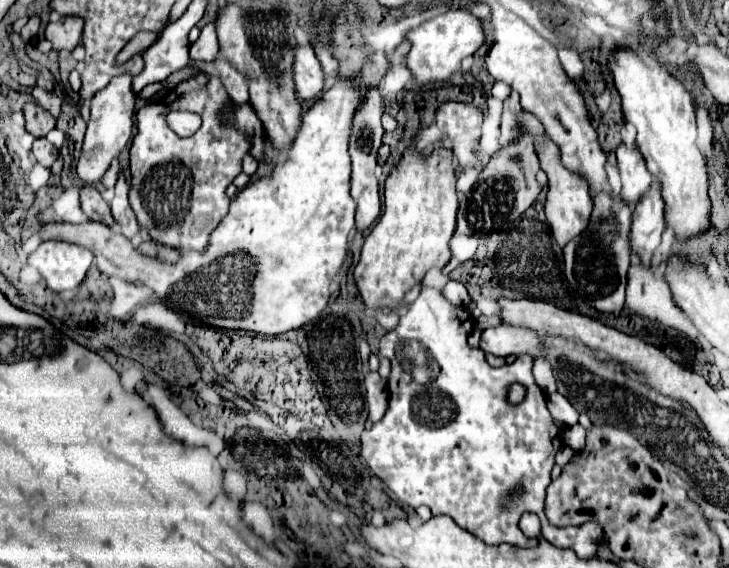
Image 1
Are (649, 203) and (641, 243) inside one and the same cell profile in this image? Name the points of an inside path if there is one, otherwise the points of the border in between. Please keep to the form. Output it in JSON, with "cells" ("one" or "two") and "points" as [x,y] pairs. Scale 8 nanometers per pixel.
{"cells":"one","points":[[639,237]]}

